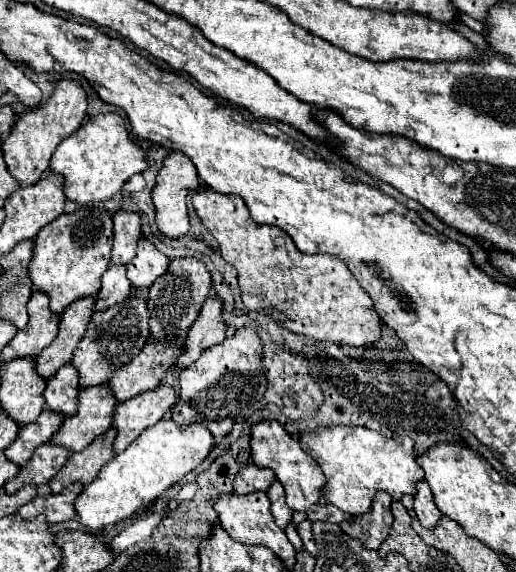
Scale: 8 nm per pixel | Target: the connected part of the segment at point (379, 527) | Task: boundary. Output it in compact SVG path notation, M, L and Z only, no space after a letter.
M375 493L371 511L367 515L357 515L353 521L341 523L341 529L363 541L367 549L377 549L389 535L389 529L393 525L393 515L391 515L391 497L389 493Z

